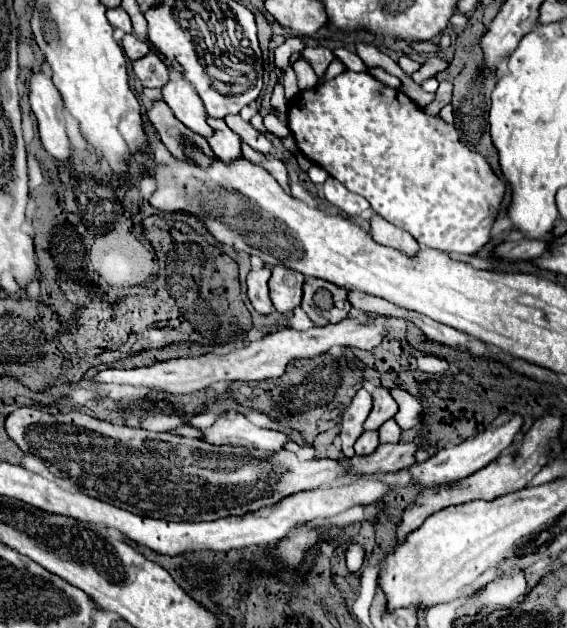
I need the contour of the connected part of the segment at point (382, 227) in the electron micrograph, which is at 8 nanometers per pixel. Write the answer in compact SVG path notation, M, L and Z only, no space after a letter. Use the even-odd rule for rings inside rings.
M372 214L370 218L370 234L376 242L384 244L384 246L392 246L392 248L398 248L406 254L416 254L418 252L418 242L404 230L396 228L394 224L386 222L380 214Z

